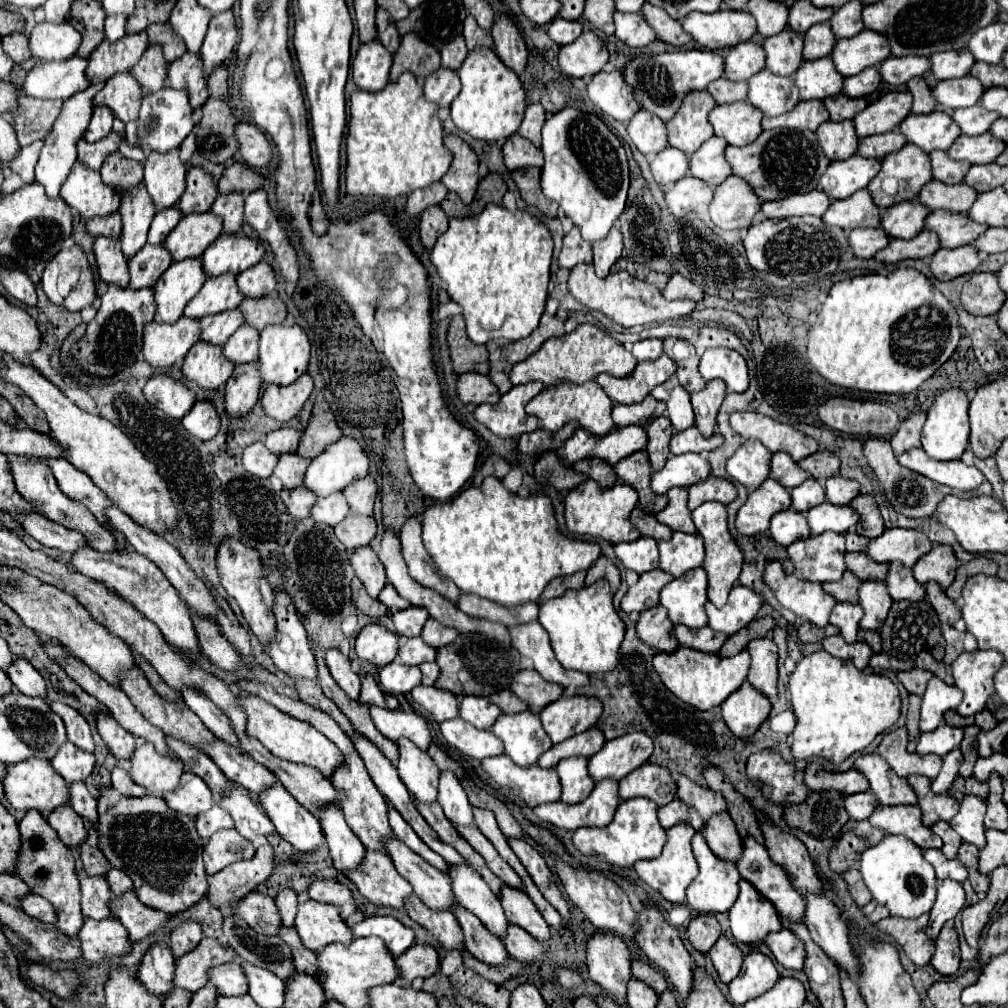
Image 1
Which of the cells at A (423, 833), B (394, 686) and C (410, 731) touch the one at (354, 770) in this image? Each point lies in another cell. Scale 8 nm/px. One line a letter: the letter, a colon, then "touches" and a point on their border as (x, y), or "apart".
A: touches (368, 773)
B: apart
C: apart

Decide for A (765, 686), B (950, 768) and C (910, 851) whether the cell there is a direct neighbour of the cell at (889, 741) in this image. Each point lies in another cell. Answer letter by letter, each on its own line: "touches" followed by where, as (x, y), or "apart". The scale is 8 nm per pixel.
A: apart
B: touches (939, 770)
C: apart

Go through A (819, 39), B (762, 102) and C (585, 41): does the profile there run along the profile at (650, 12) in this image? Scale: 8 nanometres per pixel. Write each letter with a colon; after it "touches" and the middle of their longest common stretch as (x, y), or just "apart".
A: apart
B: apart
C: apart

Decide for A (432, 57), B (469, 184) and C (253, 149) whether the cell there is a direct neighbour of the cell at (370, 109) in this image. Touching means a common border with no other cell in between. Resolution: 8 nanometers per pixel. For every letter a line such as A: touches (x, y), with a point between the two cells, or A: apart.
A: touches (406, 71)
B: touches (450, 154)
C: apart

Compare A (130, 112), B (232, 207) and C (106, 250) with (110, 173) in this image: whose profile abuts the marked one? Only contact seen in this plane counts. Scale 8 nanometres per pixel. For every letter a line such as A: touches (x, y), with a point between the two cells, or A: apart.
A: apart
B: apart
C: apart

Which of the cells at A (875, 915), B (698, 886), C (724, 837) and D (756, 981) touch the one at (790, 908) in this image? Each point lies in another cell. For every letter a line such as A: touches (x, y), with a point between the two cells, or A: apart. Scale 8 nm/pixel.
A: apart
B: touches (738, 871)
C: touches (741, 852)
D: apart

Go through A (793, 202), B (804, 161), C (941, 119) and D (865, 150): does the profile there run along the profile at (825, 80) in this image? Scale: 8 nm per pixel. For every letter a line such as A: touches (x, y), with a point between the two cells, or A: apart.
A: apart
B: apart
C: apart
D: apart

